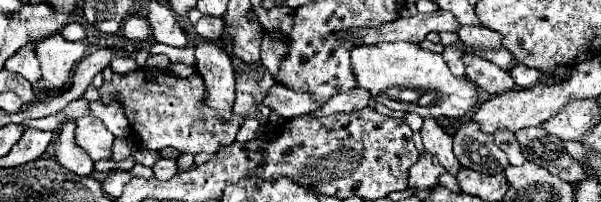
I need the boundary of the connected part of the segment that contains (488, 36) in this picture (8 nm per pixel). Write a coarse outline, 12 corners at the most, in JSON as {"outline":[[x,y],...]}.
{"outline":[[485,26],[457,34],[473,50],[501,50],[501,36]]}

